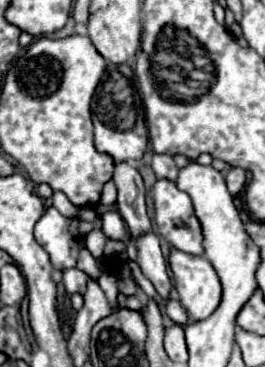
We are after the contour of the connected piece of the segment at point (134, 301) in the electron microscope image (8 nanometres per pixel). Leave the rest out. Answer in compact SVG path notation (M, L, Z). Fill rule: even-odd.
M137 290L137 294L133 296L125 296L125 294L117 294L117 306L121 308L131 308L131 310L137 310L143 313L144 307L146 306L148 297L141 290ZM142 294L142 295L141 295Z

